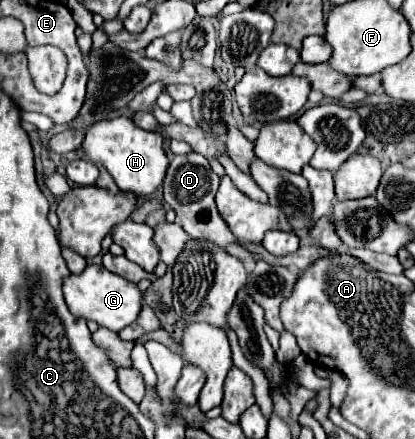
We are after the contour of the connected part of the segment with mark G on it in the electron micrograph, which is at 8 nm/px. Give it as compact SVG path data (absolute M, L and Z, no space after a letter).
M87 265L79 275L71 273L69 277L65 277L63 295L65 295L69 311L75 317L83 317L87 321L91 319L111 331L121 331L129 323L133 323L143 305L143 295L139 291L139 287L135 283L107 271L103 265Z

